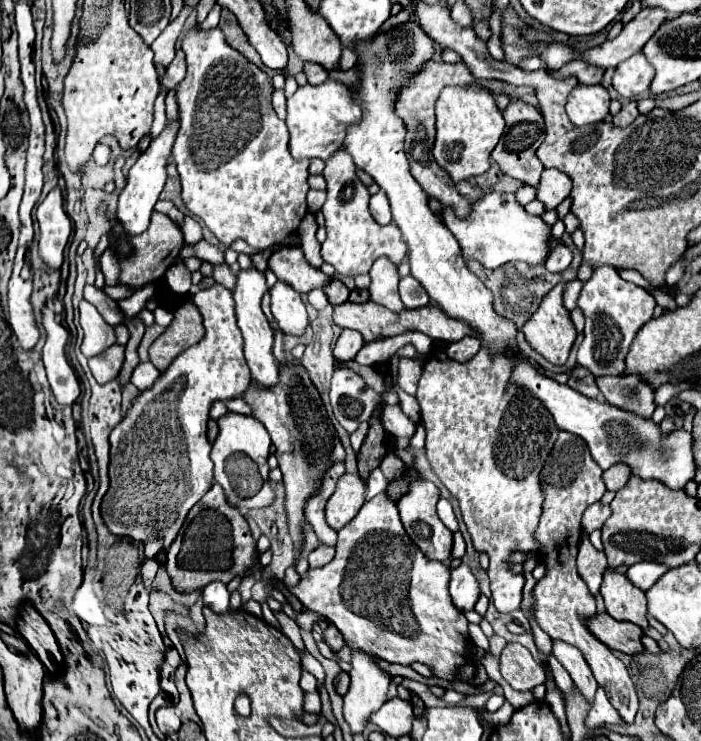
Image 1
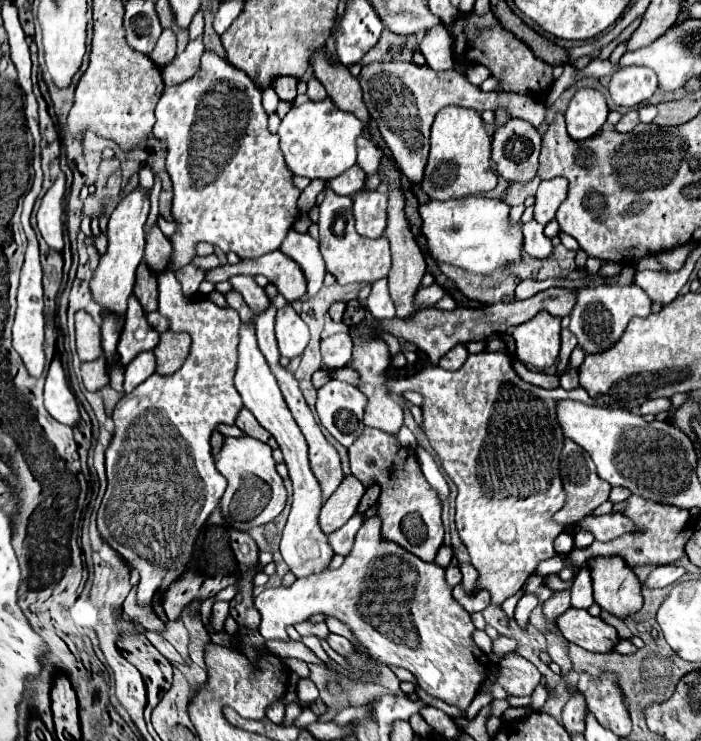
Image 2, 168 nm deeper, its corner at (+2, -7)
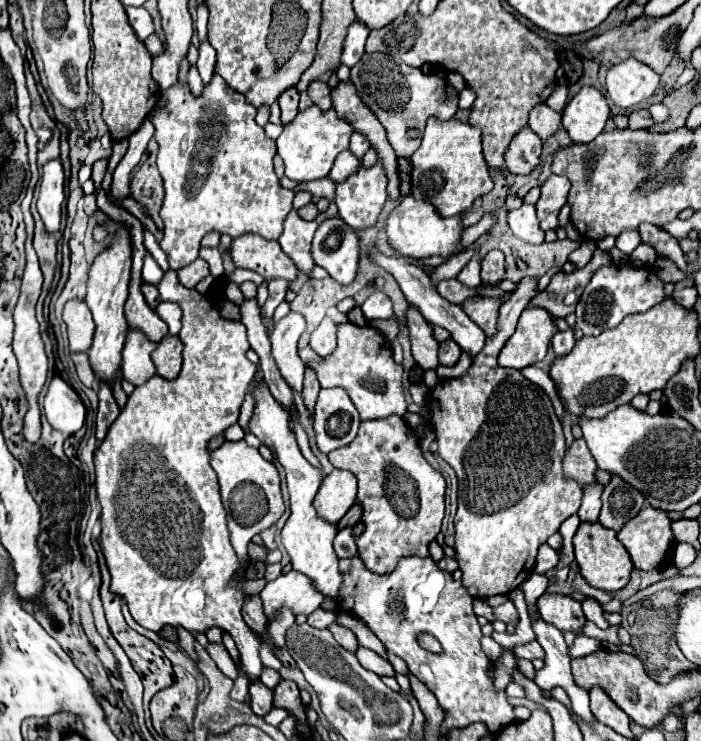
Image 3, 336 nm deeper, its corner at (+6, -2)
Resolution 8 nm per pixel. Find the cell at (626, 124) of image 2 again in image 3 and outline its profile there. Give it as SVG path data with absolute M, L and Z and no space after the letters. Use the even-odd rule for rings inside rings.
M634 109L628 115L628 129L648 129L654 121L650 119L646 109Z

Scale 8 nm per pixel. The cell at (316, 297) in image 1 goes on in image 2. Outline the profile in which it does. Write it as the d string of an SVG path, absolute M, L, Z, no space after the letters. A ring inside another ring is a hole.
M290 230L280 246L280 250L304 272L304 278L308 282L308 296L314 296L322 288L326 274L326 264L320 256L318 246L318 240L314 240L310 234L300 234L296 230Z

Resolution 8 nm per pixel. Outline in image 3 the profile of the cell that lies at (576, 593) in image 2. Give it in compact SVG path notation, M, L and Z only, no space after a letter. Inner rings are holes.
M586 597L586 599L582 601L582 609L584 609L584 615L586 615L588 621L594 621L596 625L600 625L600 629L606 629L606 627L608 627L606 619L602 617L602 607L600 607L600 603L598 603L596 599Z

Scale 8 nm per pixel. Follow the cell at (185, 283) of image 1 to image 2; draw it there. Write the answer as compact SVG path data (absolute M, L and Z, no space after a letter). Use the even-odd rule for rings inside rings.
M188 264L188 266L180 268L180 270L176 270L176 278L178 278L178 282L182 284L184 294L186 294L186 296L192 296L192 294L198 292L200 282L206 278L206 270L196 268L194 264Z

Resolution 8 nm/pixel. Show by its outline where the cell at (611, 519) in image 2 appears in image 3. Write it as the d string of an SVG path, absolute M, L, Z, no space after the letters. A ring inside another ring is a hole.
M644 507L636 517L628 519L622 525L622 529L616 531L616 537L628 549L634 567L642 569L642 571L650 571L650 569L658 567L664 561L664 557L666 557L666 553L668 553L668 549L674 541L668 515L664 511L658 511L658 509L652 509L652 507Z

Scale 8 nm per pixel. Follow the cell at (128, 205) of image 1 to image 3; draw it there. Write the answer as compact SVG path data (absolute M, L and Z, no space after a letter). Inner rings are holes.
M120 223L116 229L112 243L94 259L88 275L88 295L86 295L86 305L92 311L94 323L96 323L96 333L94 333L94 343L88 351L92 369L98 379L106 379L112 383L120 369L120 349L124 347L128 325L124 319L124 303L128 299L128 283L130 283L130 269L132 269L132 235L128 225Z

